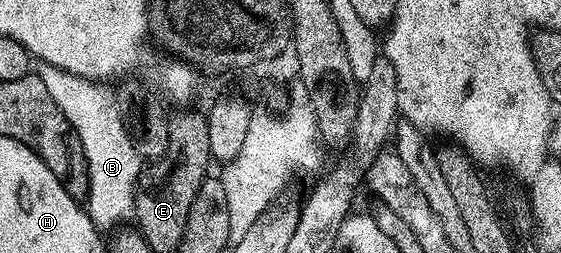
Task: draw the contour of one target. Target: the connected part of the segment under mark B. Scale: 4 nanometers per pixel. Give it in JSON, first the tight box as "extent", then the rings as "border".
{"extent":[38,64,142,233],"border":[[[40,64],[38,75],[46,90],[50,90],[50,98],[54,98],[58,110],[62,110],[70,122],[74,134],[78,134],[78,142],[82,142],[82,154],[86,158],[88,171],[87,214],[101,233],[111,233],[119,220],[133,219],[142,175],[142,157],[136,150],[136,141],[128,132],[128,125],[124,123],[117,93],[111,92],[105,83],[83,80],[49,64]]]}

